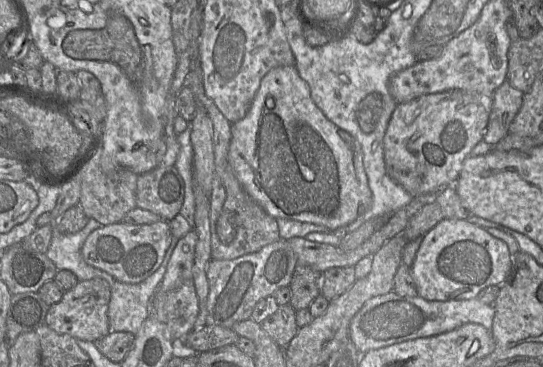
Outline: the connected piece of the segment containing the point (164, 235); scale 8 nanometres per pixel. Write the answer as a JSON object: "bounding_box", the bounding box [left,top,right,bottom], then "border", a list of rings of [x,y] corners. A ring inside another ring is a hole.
{"bounding_box":[81,220,171,284],"border":[[[164,220],[142,225],[119,222],[92,231],[81,248],[81,254],[87,264],[105,271],[116,280],[136,284],[158,269],[171,239],[169,223]]]}

